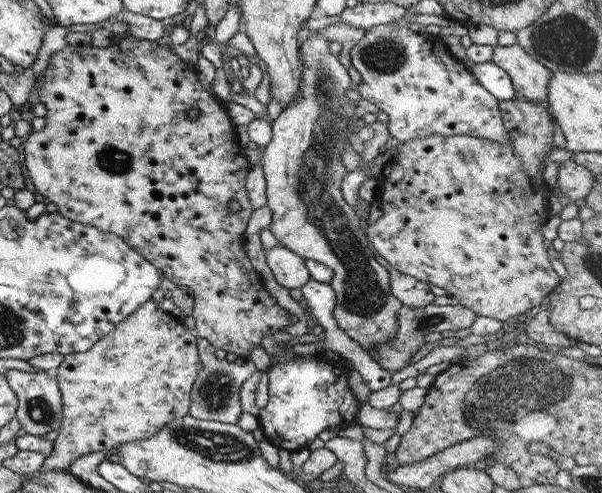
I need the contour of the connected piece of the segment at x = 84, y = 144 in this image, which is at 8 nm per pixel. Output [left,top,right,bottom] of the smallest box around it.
[24,36,294,357]

